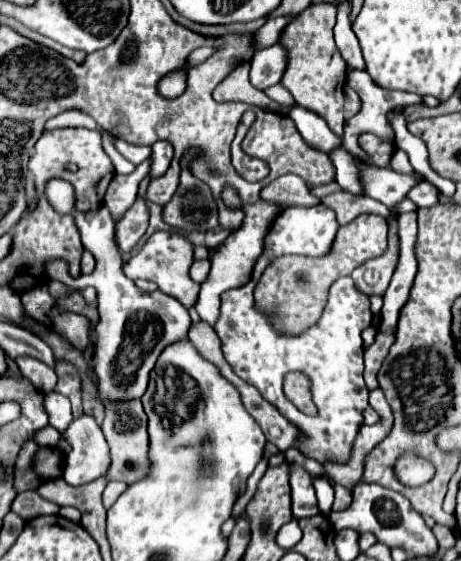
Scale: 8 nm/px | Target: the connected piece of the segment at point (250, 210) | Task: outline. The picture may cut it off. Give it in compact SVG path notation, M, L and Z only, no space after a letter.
M259 199L257 203L251 203L245 207L245 219L241 223L239 229L231 231L229 237L215 247L213 255L211 255L211 273L209 279L201 285L201 293L199 293L199 301L197 301L197 313L199 317L209 323L211 327L215 327L217 319L219 319L219 307L221 307L221 293L233 287L241 287L251 279L253 273L253 265L259 259L259 255L263 253L263 243L267 233L271 231L277 215L281 215L283 211L283 203L277 201L265 201Z

